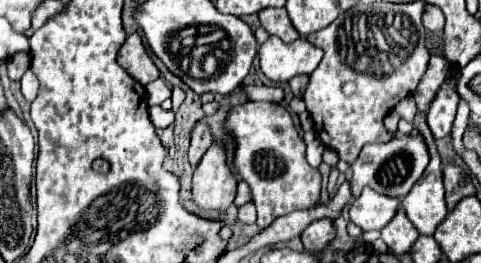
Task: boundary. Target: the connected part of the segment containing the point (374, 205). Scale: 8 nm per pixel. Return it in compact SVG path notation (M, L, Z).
M366 187L362 195L352 201L348 215L350 221L356 223L362 231L370 231L370 229L382 229L394 217L396 209L398 209L398 199L386 197Z

